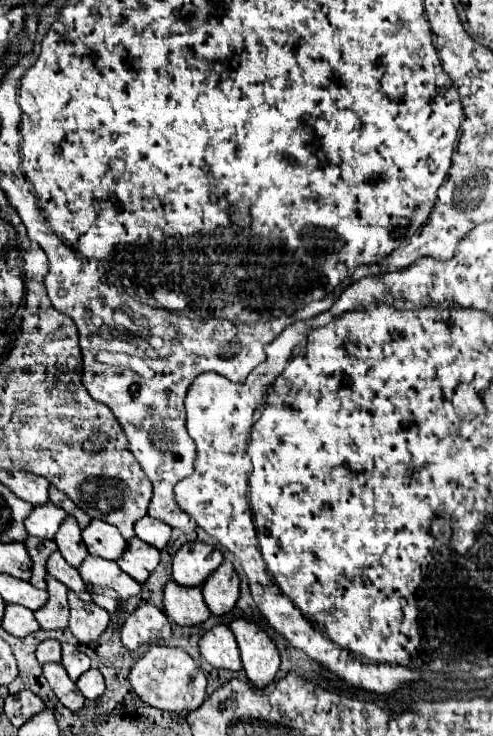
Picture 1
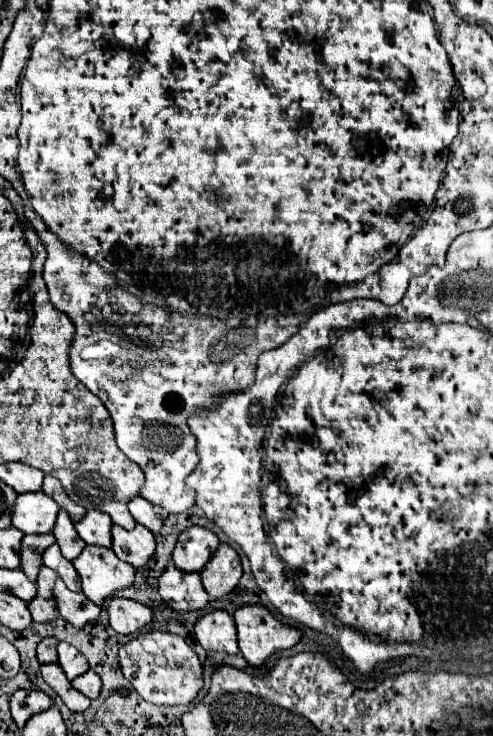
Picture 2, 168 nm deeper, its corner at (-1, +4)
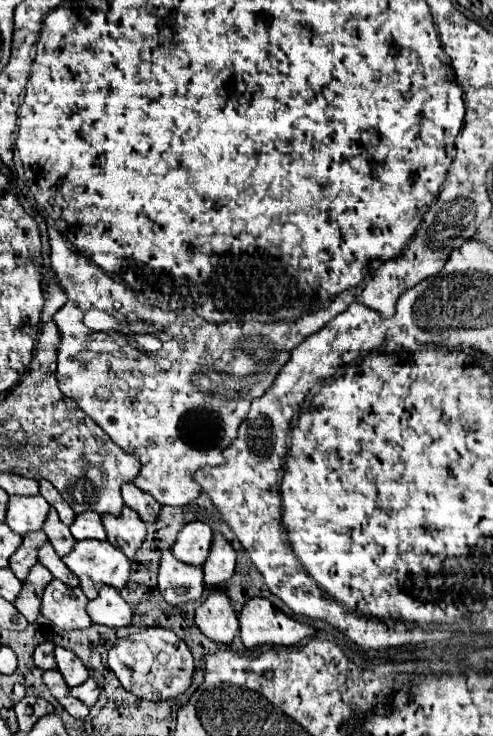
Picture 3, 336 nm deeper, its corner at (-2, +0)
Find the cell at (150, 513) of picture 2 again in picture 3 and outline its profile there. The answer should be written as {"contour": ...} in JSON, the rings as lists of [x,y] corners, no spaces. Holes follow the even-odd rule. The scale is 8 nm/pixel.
{"contour":[[[123,484],[121,492],[123,492],[125,506],[135,510],[143,522],[155,522],[157,520],[161,504],[155,498],[151,498],[147,492],[141,492],[133,484]]]}

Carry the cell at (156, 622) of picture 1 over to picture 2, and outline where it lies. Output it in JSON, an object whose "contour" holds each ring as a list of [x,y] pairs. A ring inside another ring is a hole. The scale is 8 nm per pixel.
{"contour":[[[110,596],[102,608],[108,612],[108,622],[118,634],[132,634],[152,620],[148,606],[122,596]]]}

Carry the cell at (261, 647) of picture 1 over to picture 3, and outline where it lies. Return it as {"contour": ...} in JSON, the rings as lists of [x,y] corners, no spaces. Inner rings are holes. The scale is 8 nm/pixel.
{"contour":[[[251,598],[239,614],[241,642],[247,650],[257,646],[297,646],[303,638],[313,636],[315,628],[301,624],[281,610],[277,610],[265,598]]]}

